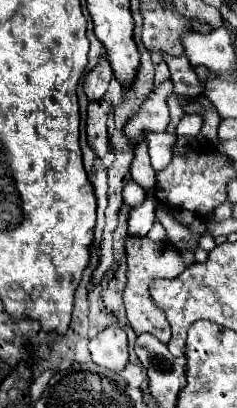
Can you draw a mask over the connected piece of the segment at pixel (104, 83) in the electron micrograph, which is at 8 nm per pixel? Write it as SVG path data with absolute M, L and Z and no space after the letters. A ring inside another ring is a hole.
M100 60L100 64L92 72L88 72L84 78L84 92L88 100L102 100L104 92L108 90L110 78L112 78L110 64L106 60Z

